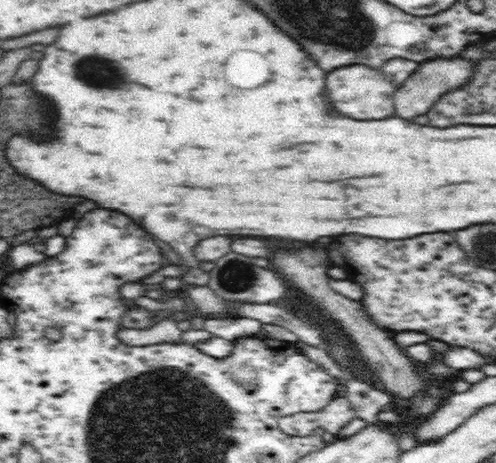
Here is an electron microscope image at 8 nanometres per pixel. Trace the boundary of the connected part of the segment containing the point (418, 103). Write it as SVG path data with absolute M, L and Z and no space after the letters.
M457 57L446 59L436 59L420 63L420 68L416 71L396 92L396 116L400 118L414 118L426 114L434 102L445 93L451 92L452 88L458 88L460 84L466 84L472 76L474 64L477 62L464 62Z

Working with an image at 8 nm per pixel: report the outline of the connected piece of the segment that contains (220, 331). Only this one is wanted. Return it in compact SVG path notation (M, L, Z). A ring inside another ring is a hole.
M214 318L204 320L204 330L214 334L214 337L238 342L242 338L260 334L262 323L250 318Z

